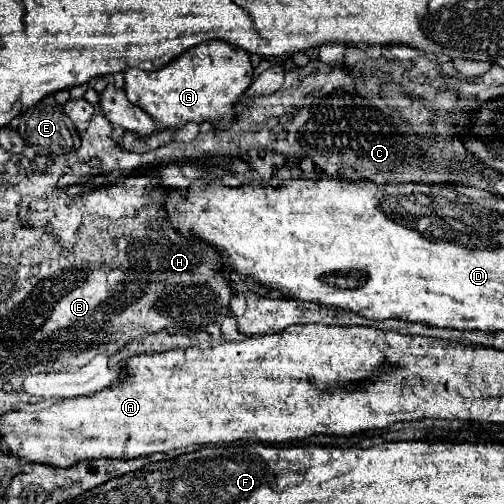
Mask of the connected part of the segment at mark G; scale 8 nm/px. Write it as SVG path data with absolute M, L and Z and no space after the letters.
M211 40L189 48L161 70L155 70L153 78L139 68L125 68L123 76L127 98L151 118L163 122L165 128L181 128L187 122L203 120L227 128L233 118L233 104L241 100L253 80L253 66L245 50L221 40Z

